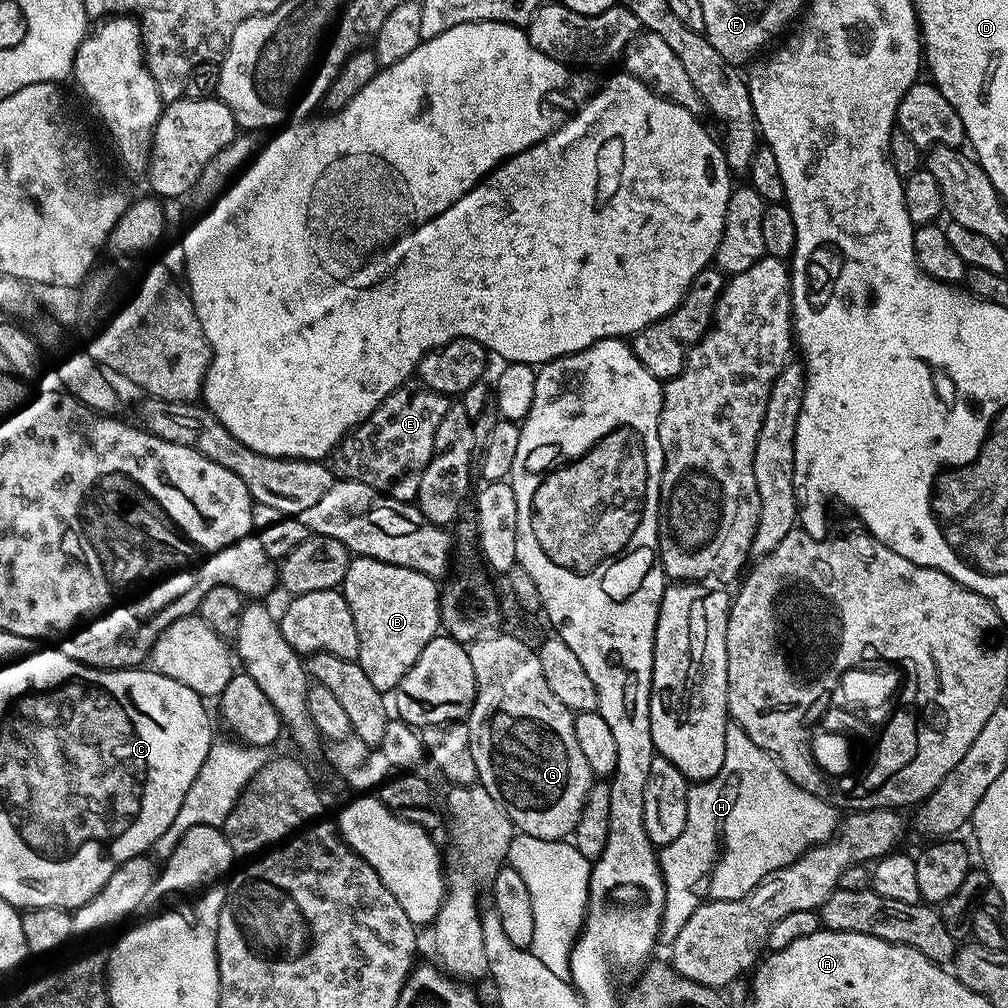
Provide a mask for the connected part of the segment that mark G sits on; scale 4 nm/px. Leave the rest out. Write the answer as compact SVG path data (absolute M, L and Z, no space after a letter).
M504 630L497 631L495 634L479 636L477 640L471 641L467 645L470 654L470 666L474 666L474 678L476 679L476 697L474 706L470 710L466 721L470 730L470 754L474 754L474 766L476 767L476 780L506 810L506 814L512 820L513 825L523 835L533 836L534 838L546 838L547 840L563 840L571 837L573 830L576 829L578 818L582 814L582 806L586 802L586 794L592 789L594 777L590 766L586 762L586 757L578 747L578 738L574 734L574 713L562 702L558 702L558 697L550 691L550 686L546 686L546 678L542 674L542 662L540 661L539 651L532 648L524 640L519 640L516 636L507 636Z

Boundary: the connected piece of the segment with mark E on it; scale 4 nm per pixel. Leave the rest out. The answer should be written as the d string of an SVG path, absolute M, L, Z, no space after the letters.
M413 378L408 383L398 386L389 396L376 407L374 414L356 425L351 432L341 438L339 444L332 451L330 467L332 473L354 482L362 482L390 498L398 498L409 502L415 501L418 494L418 486L422 482L422 474L434 455L434 434L438 434L438 426L446 415L450 403L449 397L441 392L430 390L420 383L419 379Z

